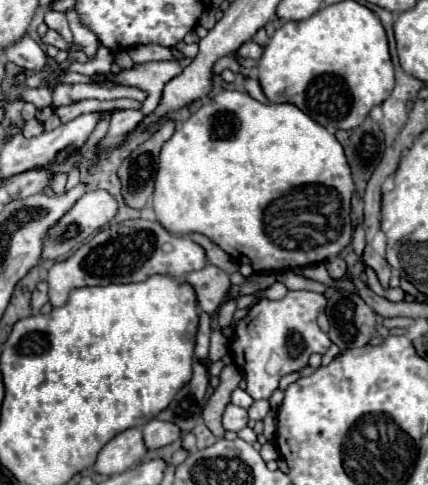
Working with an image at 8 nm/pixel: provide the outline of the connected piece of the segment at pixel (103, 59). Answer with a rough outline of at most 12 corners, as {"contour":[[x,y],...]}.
{"contour":[[99,44],[97,54],[87,60],[89,72],[107,74],[113,52]]}

